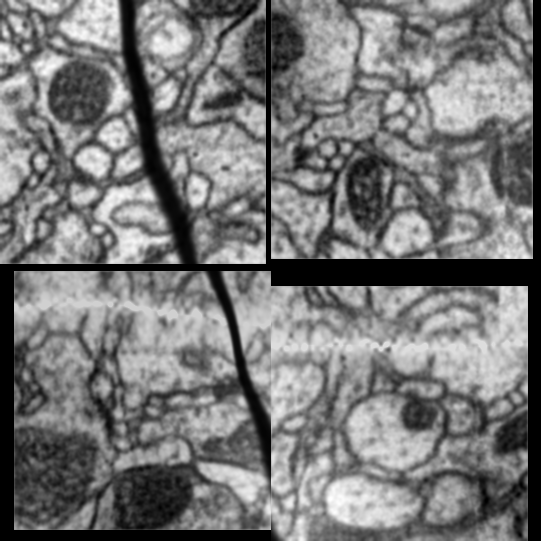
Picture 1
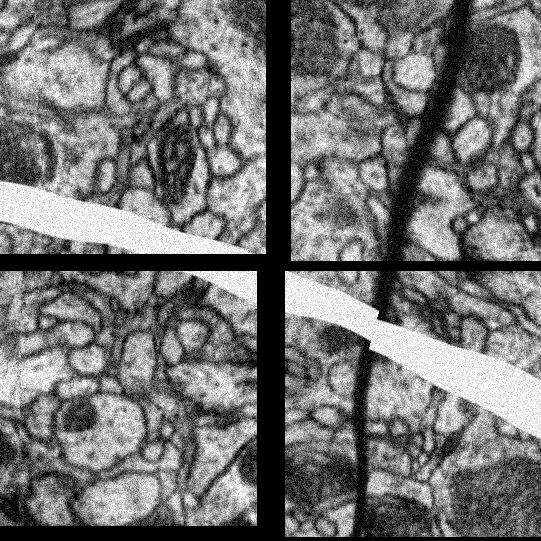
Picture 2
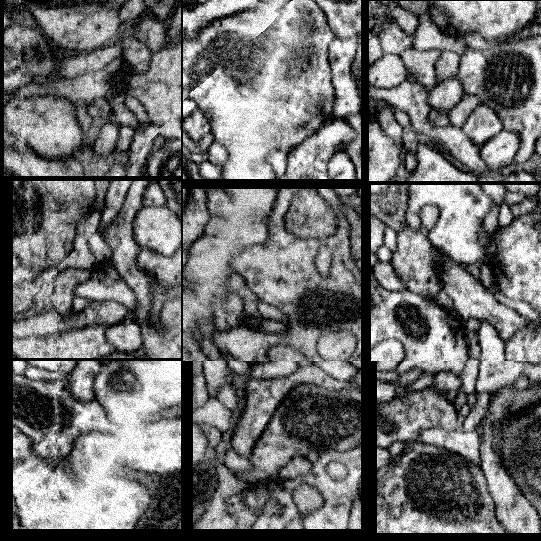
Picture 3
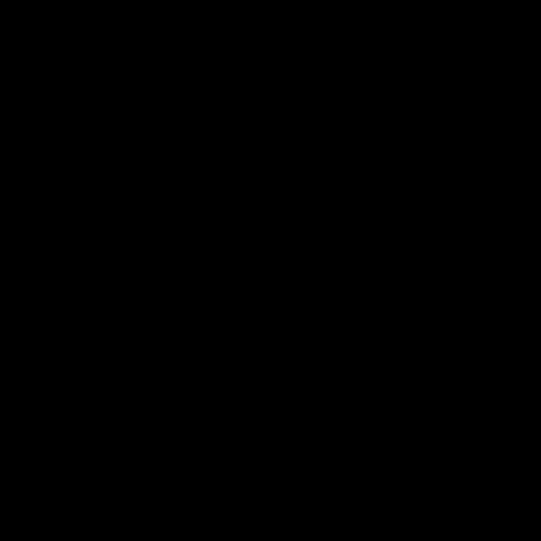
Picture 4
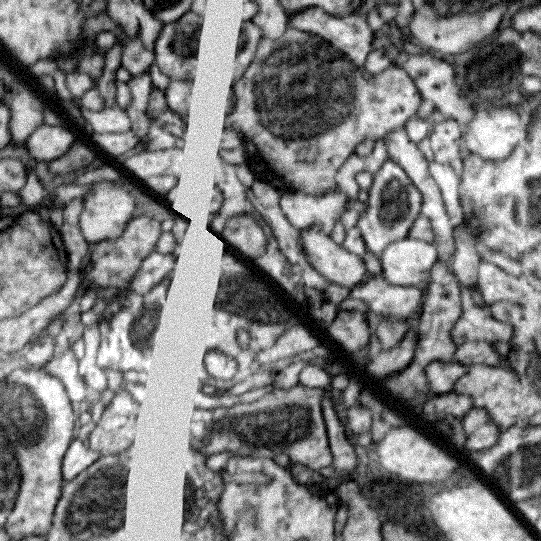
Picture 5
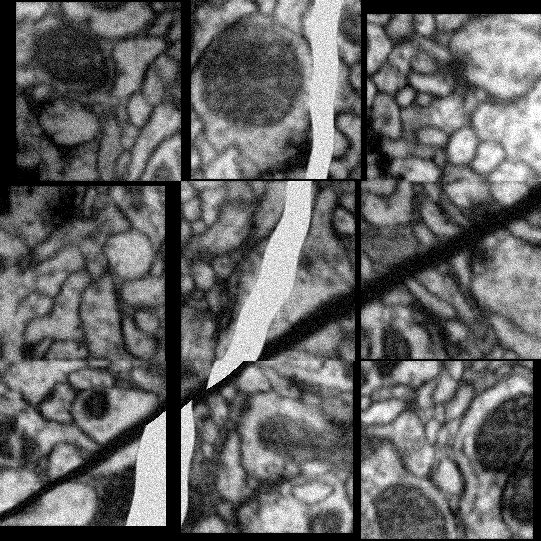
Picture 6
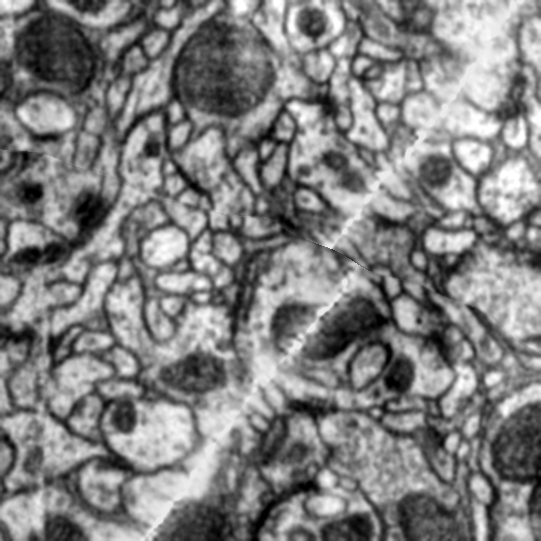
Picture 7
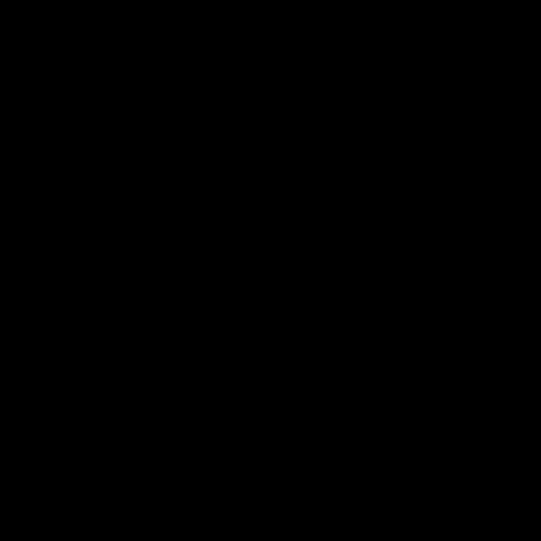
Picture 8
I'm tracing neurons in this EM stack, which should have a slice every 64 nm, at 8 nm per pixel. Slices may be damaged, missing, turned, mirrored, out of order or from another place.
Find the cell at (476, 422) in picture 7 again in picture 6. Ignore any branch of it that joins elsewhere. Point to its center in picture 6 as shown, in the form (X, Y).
(464, 397)

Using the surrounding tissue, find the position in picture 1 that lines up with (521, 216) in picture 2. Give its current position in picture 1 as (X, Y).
(42, 225)

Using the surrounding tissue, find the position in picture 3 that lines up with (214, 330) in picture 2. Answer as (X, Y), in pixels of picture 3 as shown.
(244, 301)

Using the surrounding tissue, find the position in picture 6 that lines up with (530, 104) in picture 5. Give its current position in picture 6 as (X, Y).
(28, 91)

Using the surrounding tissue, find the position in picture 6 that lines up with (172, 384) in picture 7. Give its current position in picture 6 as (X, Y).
(150, 374)

